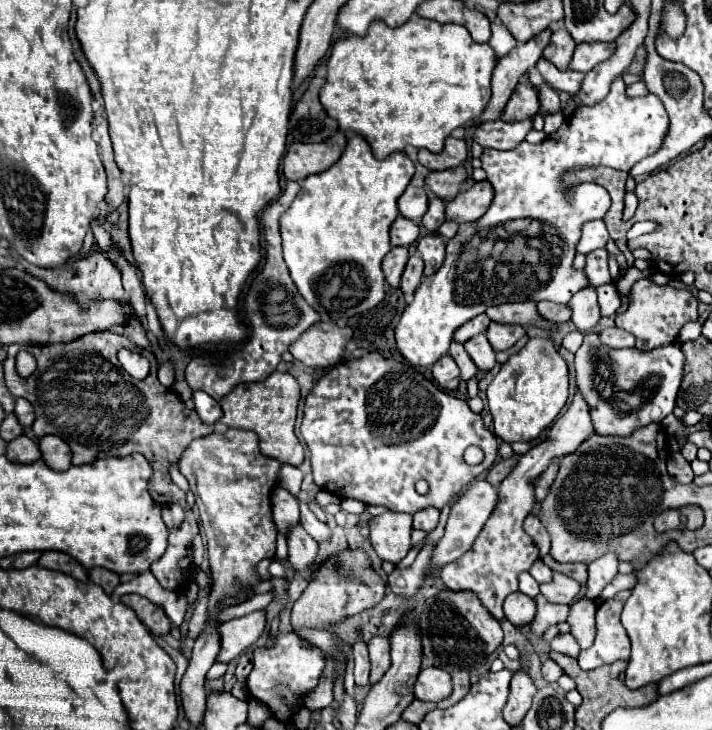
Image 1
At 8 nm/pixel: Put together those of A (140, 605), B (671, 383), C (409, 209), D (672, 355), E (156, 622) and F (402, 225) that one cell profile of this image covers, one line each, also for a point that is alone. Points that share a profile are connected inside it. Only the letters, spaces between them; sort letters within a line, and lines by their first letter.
A E
B D
C
F

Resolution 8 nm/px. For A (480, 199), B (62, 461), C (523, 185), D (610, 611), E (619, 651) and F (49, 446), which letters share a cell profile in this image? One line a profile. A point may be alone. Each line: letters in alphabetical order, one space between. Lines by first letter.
A
B F
C
D E

